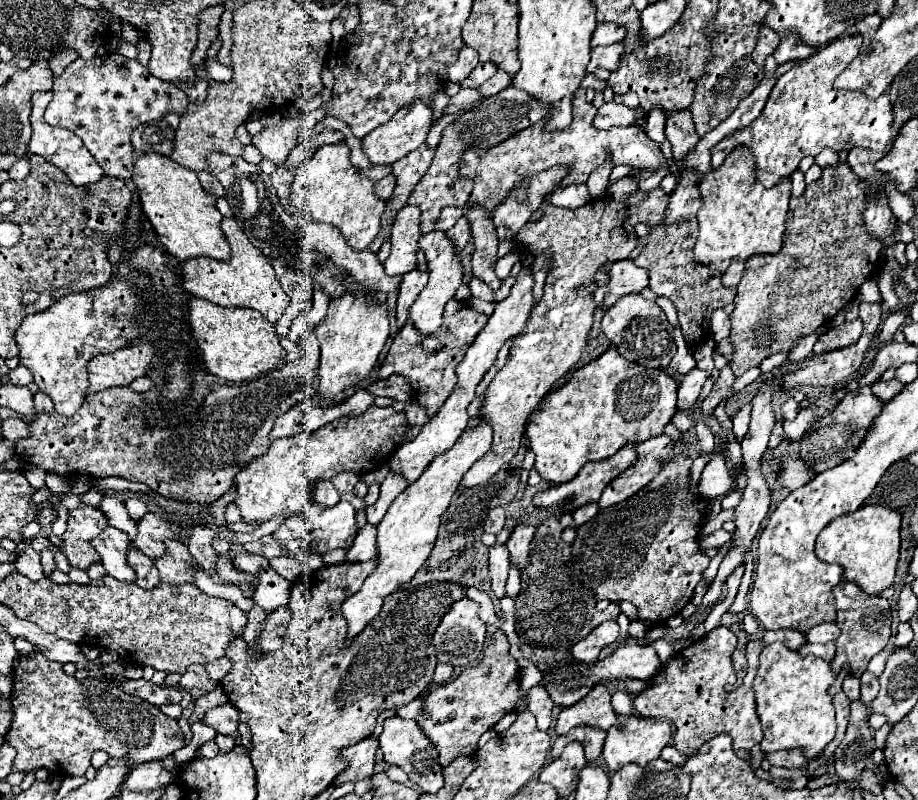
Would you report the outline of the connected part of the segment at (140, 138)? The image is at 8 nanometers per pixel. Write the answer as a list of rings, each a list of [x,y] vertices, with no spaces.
[[[157,120],[157,122],[147,122],[147,126],[141,124],[139,128],[135,128],[131,140],[133,140],[131,142],[133,150],[137,154],[157,152],[157,154],[169,156],[173,150],[175,132],[171,130],[171,126],[165,120]]]

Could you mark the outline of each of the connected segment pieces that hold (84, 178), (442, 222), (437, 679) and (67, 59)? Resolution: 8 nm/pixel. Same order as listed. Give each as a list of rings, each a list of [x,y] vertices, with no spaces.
[[[35,92],[33,98],[31,98],[31,104],[33,104],[33,110],[31,110],[33,136],[31,136],[31,142],[29,142],[29,146],[27,146],[27,152],[29,152],[29,154],[39,154],[39,156],[43,156],[47,162],[51,162],[53,166],[61,168],[61,170],[69,176],[69,180],[71,180],[75,186],[85,186],[85,184],[97,182],[97,180],[103,176],[103,170],[99,168],[97,160],[87,152],[87,148],[83,146],[81,138],[75,136],[71,130],[49,126],[49,124],[43,120],[43,112],[45,112],[47,104],[51,102],[51,98],[53,98],[53,92]]]
[[[447,206],[447,208],[443,208],[443,212],[441,212],[441,216],[439,216],[437,224],[435,224],[435,230],[443,230],[443,232],[447,232],[447,230],[449,230],[461,216],[463,216],[463,208],[455,208],[455,206]]]
[[[437,664],[433,682],[435,684],[443,684],[443,682],[447,682],[451,678],[451,674],[453,674],[453,666],[451,664]]]
[[[63,50],[59,54],[55,54],[51,60],[49,60],[49,66],[51,66],[51,72],[53,76],[59,76],[73,60],[77,60],[79,54],[75,50]]]

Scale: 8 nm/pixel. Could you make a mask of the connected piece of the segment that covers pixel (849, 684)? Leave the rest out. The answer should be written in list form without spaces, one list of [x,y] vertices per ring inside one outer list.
[[[847,676],[847,678],[843,680],[843,692],[847,694],[847,698],[849,698],[849,700],[859,698],[859,678]]]

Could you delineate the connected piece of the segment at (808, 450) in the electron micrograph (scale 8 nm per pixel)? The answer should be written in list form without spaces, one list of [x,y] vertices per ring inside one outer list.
[[[863,386],[857,392],[849,392],[847,396],[843,396],[841,404],[835,406],[835,410],[831,414],[827,414],[825,418],[817,420],[811,430],[807,432],[805,440],[801,442],[799,448],[799,456],[815,470],[815,472],[823,472],[829,468],[839,466],[841,462],[849,460],[855,450],[859,448],[859,444],[863,442],[863,438],[867,436],[871,424],[875,422],[875,418],[881,414],[881,408],[885,406],[885,402],[881,402],[871,386]]]

